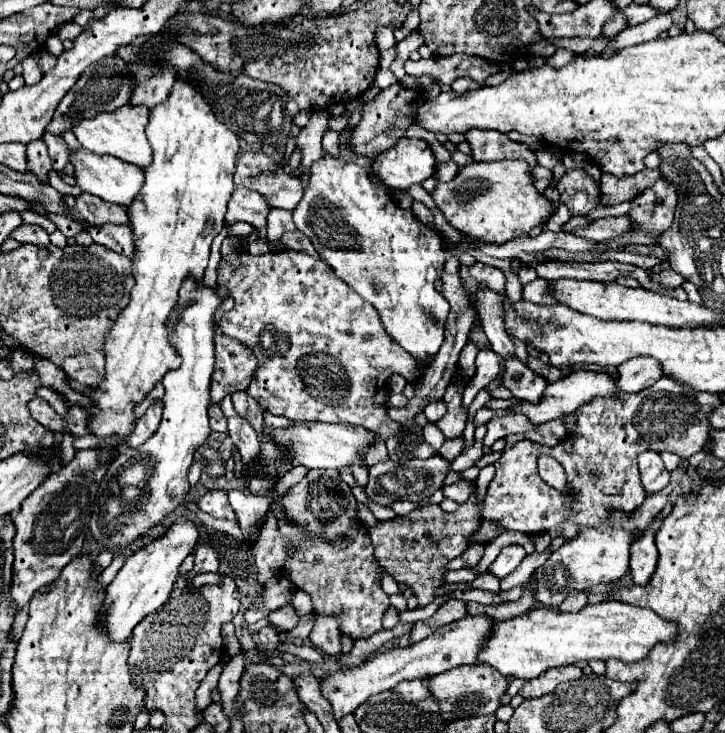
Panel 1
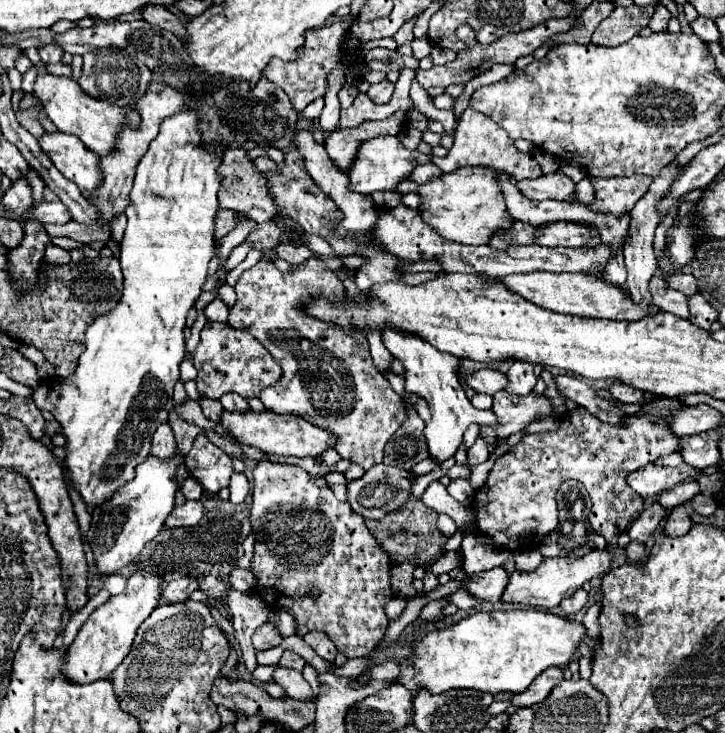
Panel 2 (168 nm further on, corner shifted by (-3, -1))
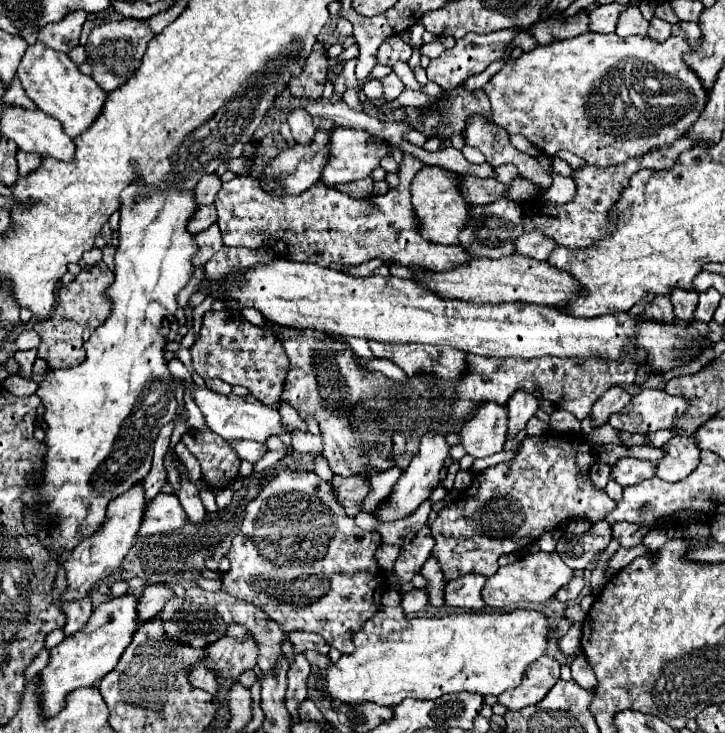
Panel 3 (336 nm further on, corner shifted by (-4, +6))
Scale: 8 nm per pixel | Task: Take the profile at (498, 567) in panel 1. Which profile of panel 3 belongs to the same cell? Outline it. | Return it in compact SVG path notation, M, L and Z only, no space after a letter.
M460 576L460 580L452 580L446 584L446 604L452 608L468 608L474 612L482 612L486 608L482 598L482 588L486 584L486 576Z

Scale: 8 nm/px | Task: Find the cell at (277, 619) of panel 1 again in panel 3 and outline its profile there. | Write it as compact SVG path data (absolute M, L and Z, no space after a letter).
M250 632L242 640L222 636L218 642L208 646L208 658L204 660L204 666L214 668L218 674L236 680L244 670L256 666L256 656L258 644L250 636Z

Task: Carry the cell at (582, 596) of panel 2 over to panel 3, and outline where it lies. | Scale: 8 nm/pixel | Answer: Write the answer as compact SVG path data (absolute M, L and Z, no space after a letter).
M572 578L570 584L566 584L564 588L558 590L556 598L558 598L560 602L574 602L574 600L580 596L582 588L584 588L584 578Z

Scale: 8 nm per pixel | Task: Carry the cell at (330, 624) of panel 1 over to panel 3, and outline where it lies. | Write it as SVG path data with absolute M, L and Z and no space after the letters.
M290 632L288 640L294 644L296 654L300 654L304 650L316 650L320 654L330 652L330 644L324 642L322 636L316 636L316 634L310 634L310 632Z

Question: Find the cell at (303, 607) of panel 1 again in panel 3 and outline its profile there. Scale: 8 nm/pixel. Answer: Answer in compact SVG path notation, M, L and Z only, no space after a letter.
M192 588L186 592L186 598L172 598L164 610L160 612L160 618L166 622L164 628L170 636L174 636L178 642L182 644L190 644L194 648L202 648L208 646L212 642L216 642L220 636L224 636L226 626L232 622L244 624L246 630L256 638L260 652L258 652L258 666L264 672L276 672L276 660L280 660L280 646L282 642L288 638L288 634L282 632L280 624L276 624L274 620L268 620L268 616L264 616L264 612L260 612L260 608L256 608L254 604L248 604L240 598L228 596L228 592L206 592L202 588Z

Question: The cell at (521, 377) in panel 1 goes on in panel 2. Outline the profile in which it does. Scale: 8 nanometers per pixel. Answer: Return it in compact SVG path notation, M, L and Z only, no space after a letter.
M479 369L473 375L463 379L471 389L475 389L477 393L487 393L487 395L495 395L495 391L501 391L507 385L507 375L493 369Z

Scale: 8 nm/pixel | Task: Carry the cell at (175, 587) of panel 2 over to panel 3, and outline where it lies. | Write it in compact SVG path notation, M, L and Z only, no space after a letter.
M156 582L144 588L142 596L140 596L140 604L138 604L138 618L140 620L150 620L156 614L160 614L160 608L164 608L164 604L168 600L172 600L176 594L170 586L166 586L164 582Z

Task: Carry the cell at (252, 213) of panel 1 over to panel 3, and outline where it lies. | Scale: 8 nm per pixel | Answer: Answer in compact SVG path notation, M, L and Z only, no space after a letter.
M200 206L200 212L196 212L188 224L188 230L198 234L204 228L212 226L216 222L216 206Z

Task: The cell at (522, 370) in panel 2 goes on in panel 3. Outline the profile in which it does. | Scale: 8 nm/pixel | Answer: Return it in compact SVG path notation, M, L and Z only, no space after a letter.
M520 390L520 392L516 392L516 396L512 396L508 400L508 408L510 408L510 412L508 412L508 436L514 436L526 428L526 422L538 410L538 400L530 392Z

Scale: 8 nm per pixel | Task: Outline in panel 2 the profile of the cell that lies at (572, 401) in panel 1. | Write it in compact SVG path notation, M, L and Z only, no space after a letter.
M497 391L493 395L491 411L497 417L495 425L481 425L479 437L495 447L499 441L505 441L509 435L523 431L537 415L547 417L551 413L551 403L547 397L537 397L535 393L527 399L515 399L515 395L507 395L505 391Z

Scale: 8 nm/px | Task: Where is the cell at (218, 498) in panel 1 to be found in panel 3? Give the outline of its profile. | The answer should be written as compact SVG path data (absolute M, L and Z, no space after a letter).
M158 494L144 514L144 524L140 526L140 534L166 534L184 524L188 524L188 516L180 506L178 498L172 494Z

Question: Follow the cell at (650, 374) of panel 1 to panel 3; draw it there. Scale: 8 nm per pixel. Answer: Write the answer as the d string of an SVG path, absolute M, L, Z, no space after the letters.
M620 386L610 388L608 392L604 392L604 396L602 396L602 398L594 404L594 408L590 410L590 416L594 418L594 426L600 426L600 424L608 422L608 416L620 412L630 400L632 400L632 394L626 392L626 390L620 388Z

